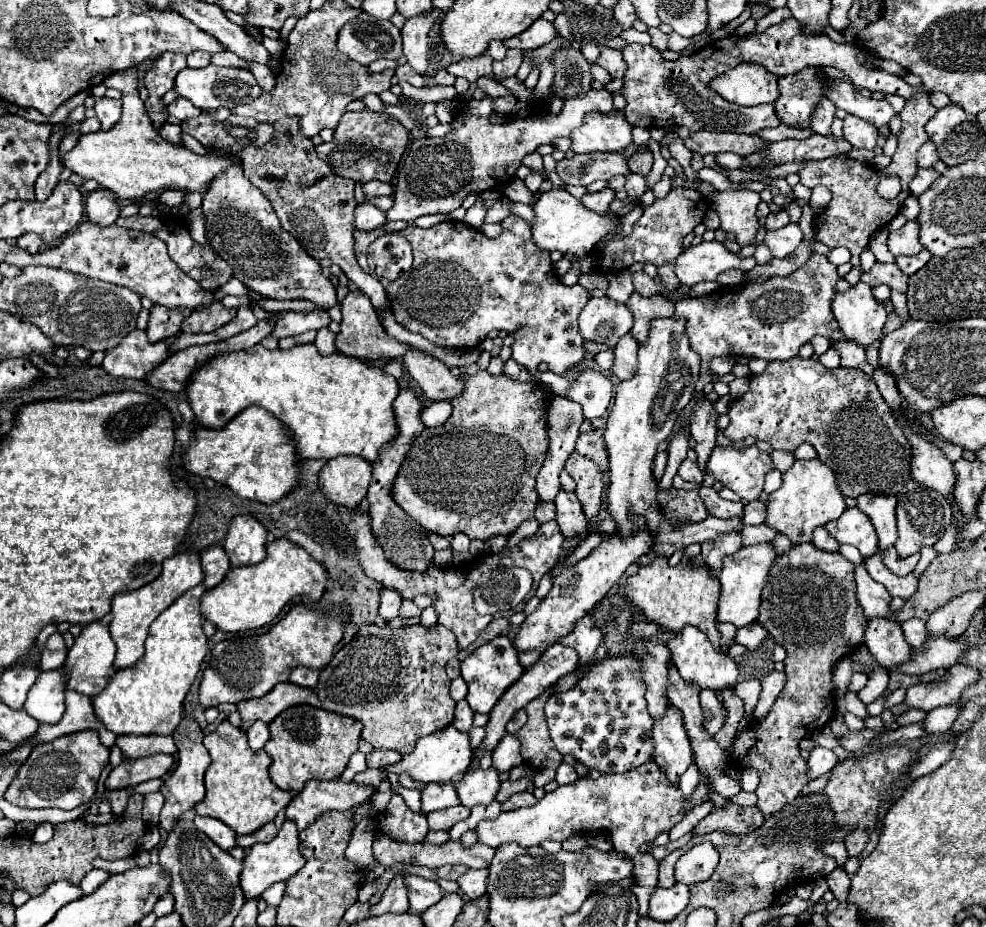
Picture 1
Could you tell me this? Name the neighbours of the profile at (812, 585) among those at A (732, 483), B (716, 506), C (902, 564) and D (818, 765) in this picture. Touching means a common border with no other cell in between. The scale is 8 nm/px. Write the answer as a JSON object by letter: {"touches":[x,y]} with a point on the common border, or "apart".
{"A":"apart","B":"apart","C":"apart","D":{"touches":[806,771]}}

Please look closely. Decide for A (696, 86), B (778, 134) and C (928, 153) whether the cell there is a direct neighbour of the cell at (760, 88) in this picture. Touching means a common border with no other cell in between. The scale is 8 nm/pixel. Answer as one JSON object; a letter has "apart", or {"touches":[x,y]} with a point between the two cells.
{"A":{"touches":[733,67]},"B":"apart","C":"apart"}

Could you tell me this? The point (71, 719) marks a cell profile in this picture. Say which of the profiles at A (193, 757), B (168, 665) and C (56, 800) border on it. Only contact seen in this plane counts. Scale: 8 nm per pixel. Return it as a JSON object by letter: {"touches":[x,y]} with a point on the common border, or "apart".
{"A":"apart","B":{"touches":[101,720]},"C":{"touches":[76,732]}}

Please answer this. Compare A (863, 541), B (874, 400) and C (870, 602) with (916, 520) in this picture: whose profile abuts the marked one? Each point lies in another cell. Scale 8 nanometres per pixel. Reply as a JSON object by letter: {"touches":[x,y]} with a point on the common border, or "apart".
{"A":"apart","B":{"touches":[903,486]},"C":"apart"}

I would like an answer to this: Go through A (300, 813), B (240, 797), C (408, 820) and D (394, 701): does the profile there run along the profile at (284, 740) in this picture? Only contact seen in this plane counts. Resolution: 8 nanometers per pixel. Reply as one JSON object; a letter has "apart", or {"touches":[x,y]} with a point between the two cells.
{"A":{"touches":[313,779]},"B":{"touches":[271,777]},"C":"apart","D":{"touches":[325,710]}}

